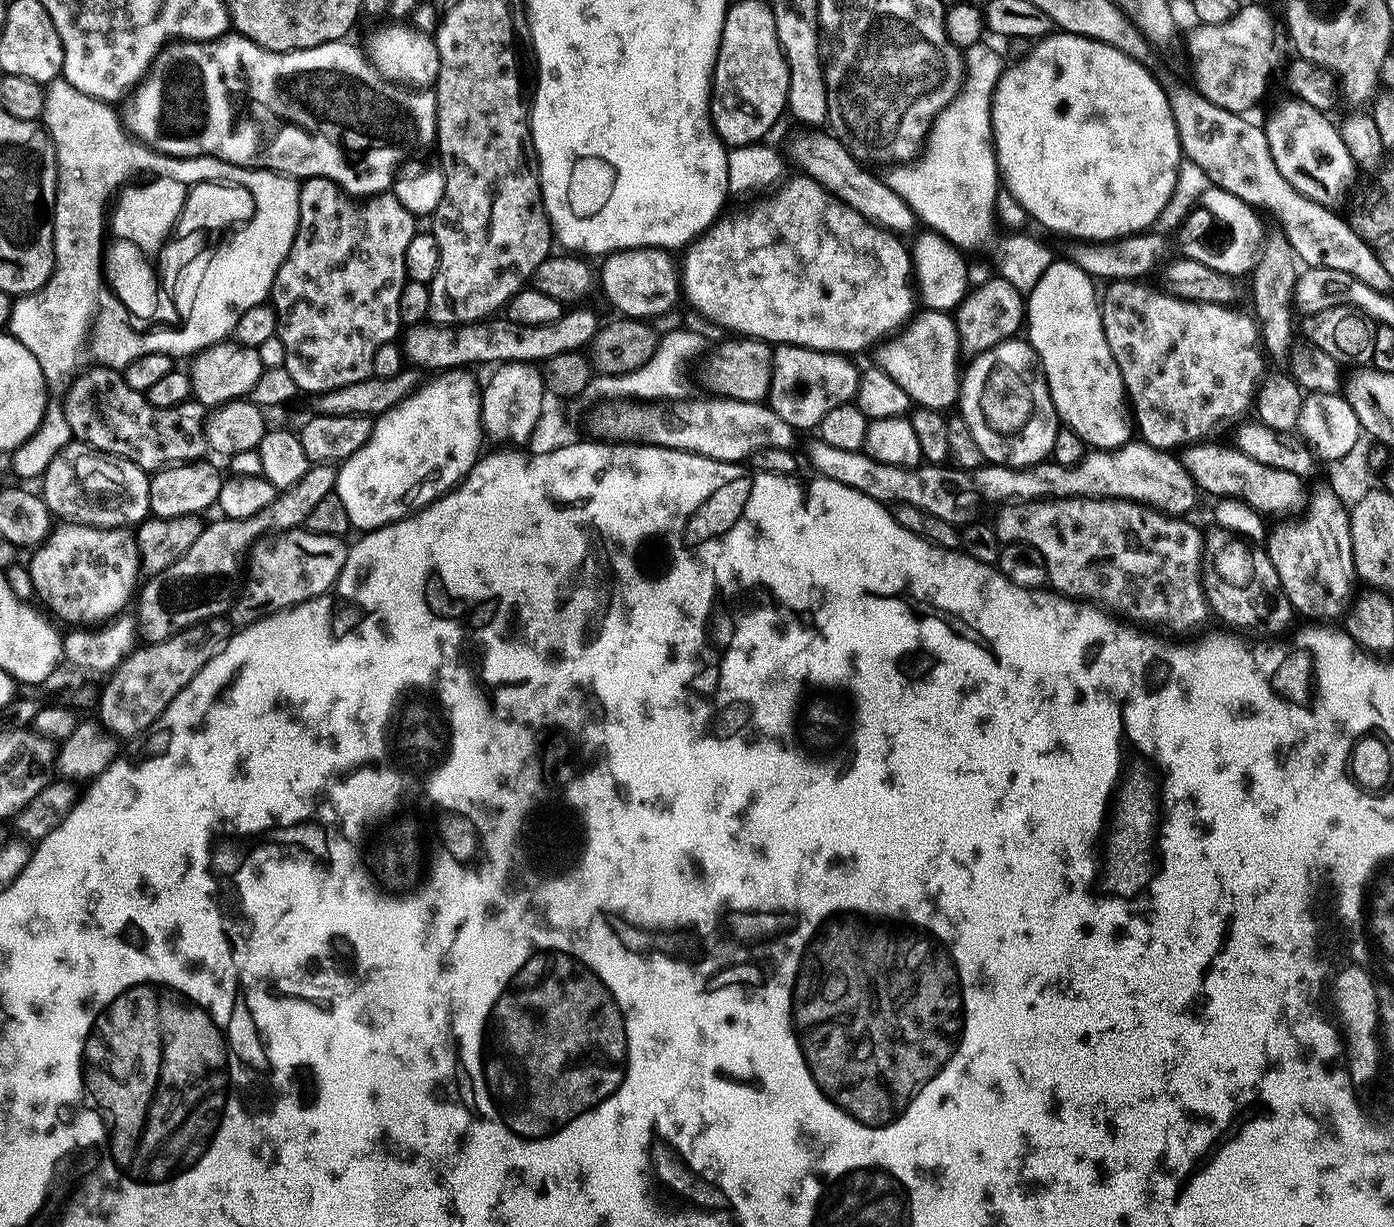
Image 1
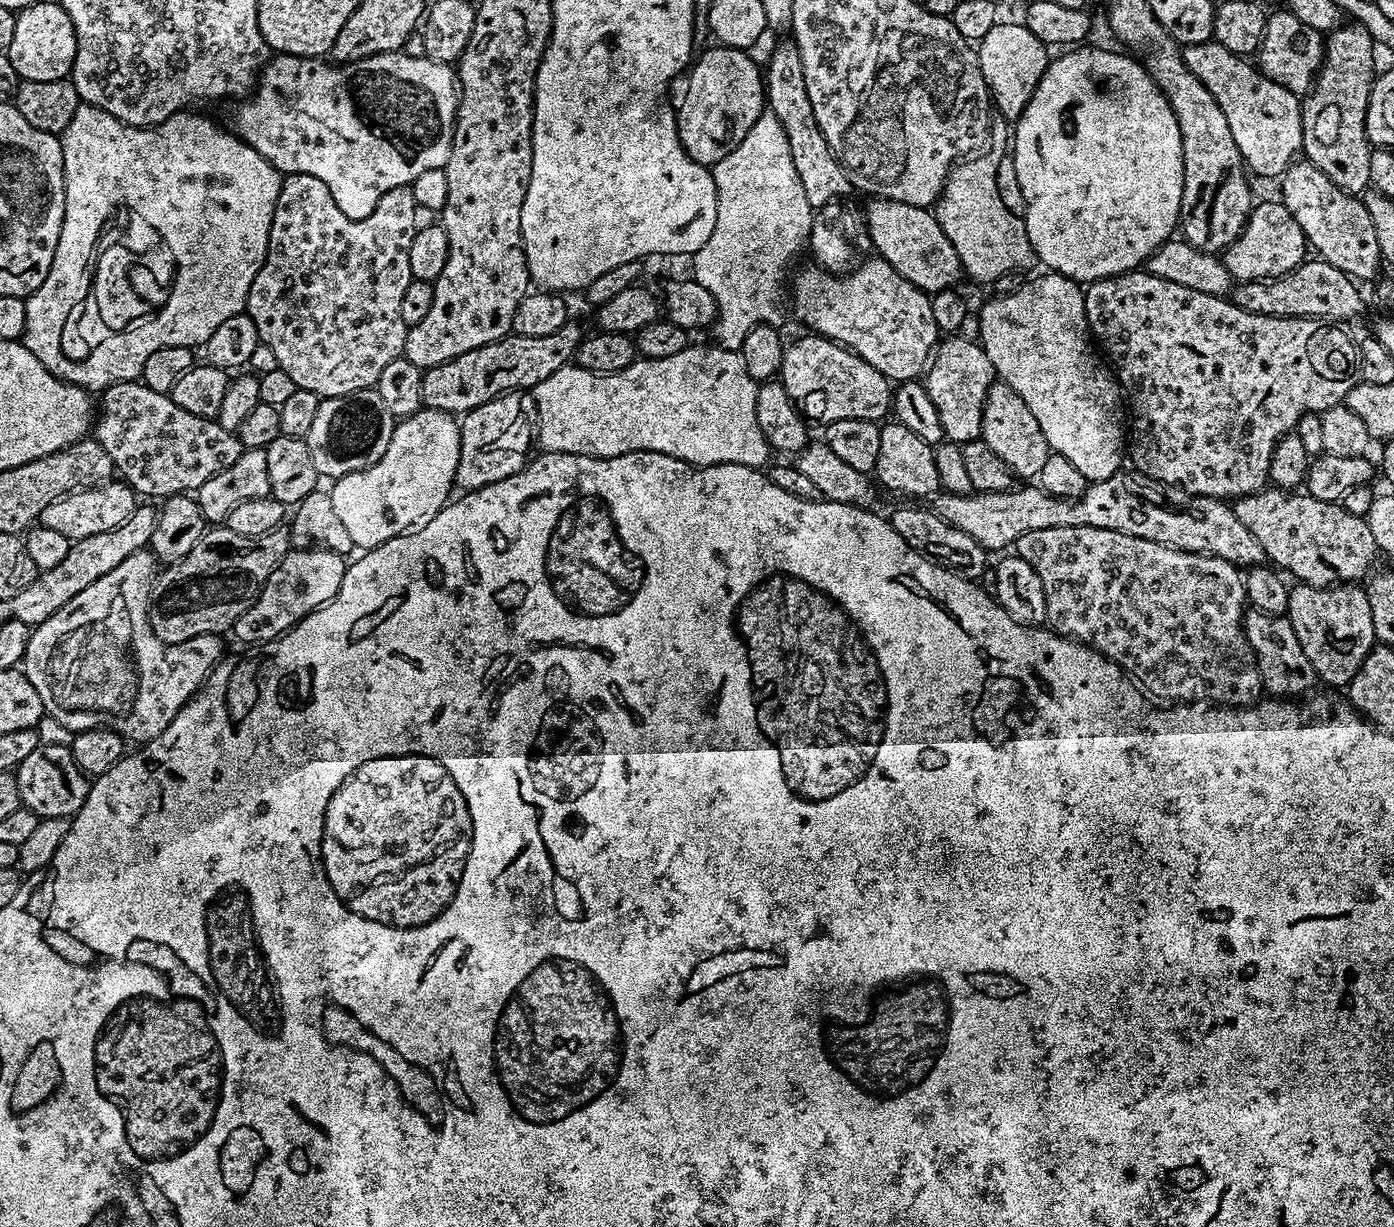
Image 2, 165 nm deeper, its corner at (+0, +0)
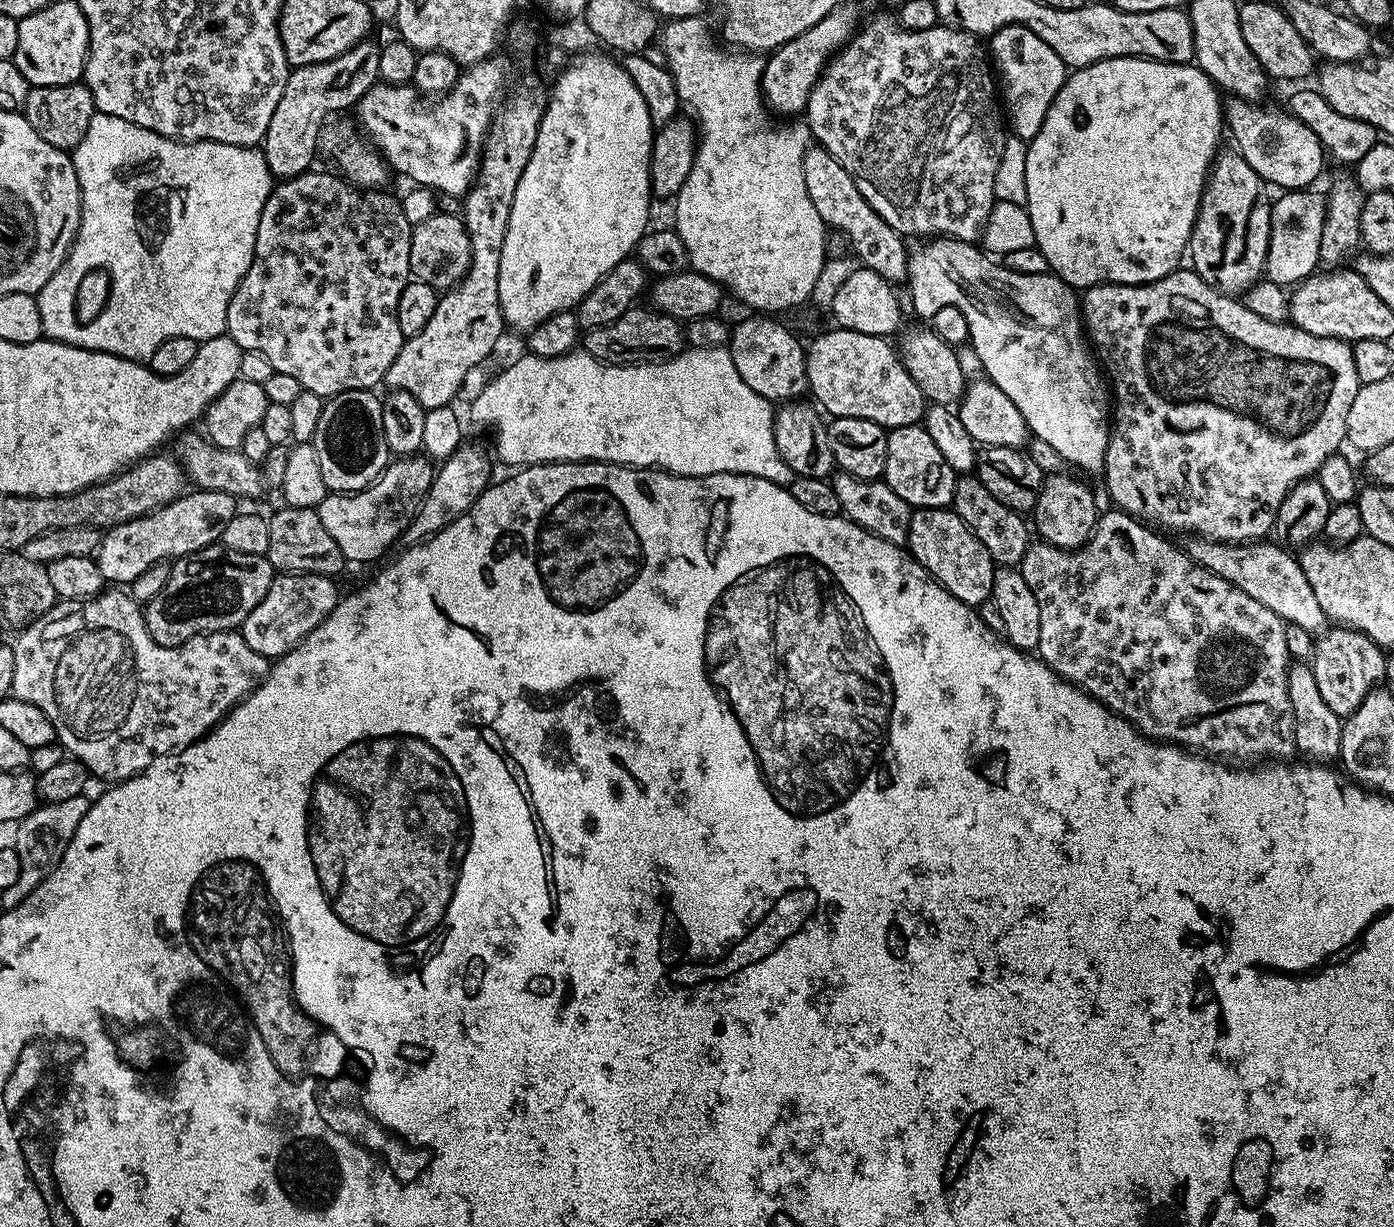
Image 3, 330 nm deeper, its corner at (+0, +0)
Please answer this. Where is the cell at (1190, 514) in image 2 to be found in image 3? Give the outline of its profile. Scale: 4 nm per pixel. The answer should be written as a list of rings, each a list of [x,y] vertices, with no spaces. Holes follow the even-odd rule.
[[[1203,538],[1189,540],[1192,541],[1186,544],[1186,551],[1191,560],[1197,560],[1206,570],[1226,578],[1226,582],[1238,586],[1238,590],[1250,594],[1254,602],[1262,602],[1262,606],[1274,610],[1274,614],[1278,614],[1286,624],[1300,626],[1311,634],[1319,633],[1325,627],[1326,617],[1322,606],[1318,606],[1318,597],[1310,582],[1306,582],[1299,559],[1291,551],[1275,542],[1252,542],[1245,546],[1218,544]]]

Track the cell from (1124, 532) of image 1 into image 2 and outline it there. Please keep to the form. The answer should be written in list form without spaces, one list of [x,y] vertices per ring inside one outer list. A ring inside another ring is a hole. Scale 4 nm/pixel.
[[[1089,524],[1030,530],[1016,539],[1014,552],[1015,555],[1026,558],[1026,562],[1030,562],[1034,570],[1038,570],[1038,578],[1042,578],[1042,590],[1046,594],[1046,610],[1048,611],[1047,623],[1060,635],[1087,644],[1101,652],[1103,656],[1109,656],[1111,660],[1115,660],[1153,697],[1169,696],[1169,701],[1172,702],[1200,702],[1207,697],[1212,702],[1231,702],[1233,705],[1240,706],[1261,695],[1262,685],[1260,671],[1256,665],[1256,655],[1244,633],[1245,581],[1242,579],[1241,569],[1231,560],[1223,560],[1221,556],[1213,556],[1204,551],[1188,552],[1185,548],[1173,548],[1169,544],[1159,544],[1154,540],[1131,536],[1113,528],[1099,528]]]

